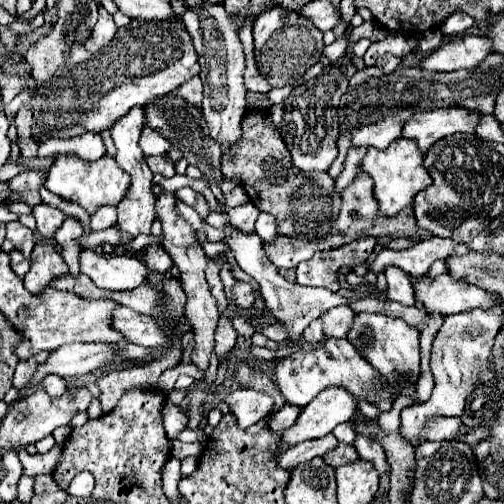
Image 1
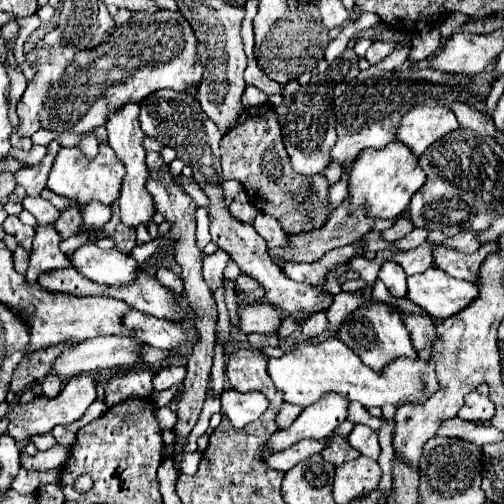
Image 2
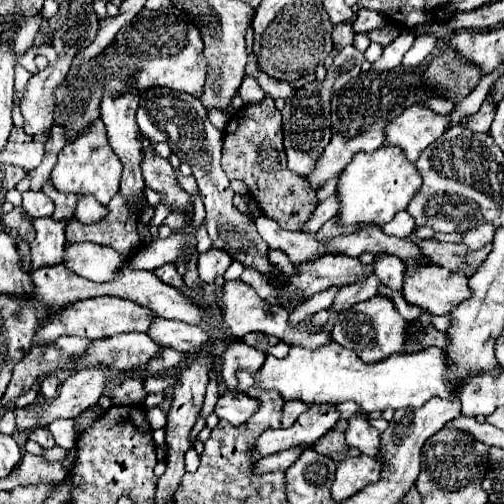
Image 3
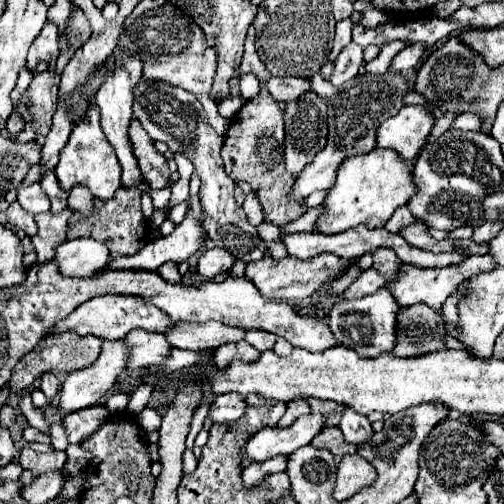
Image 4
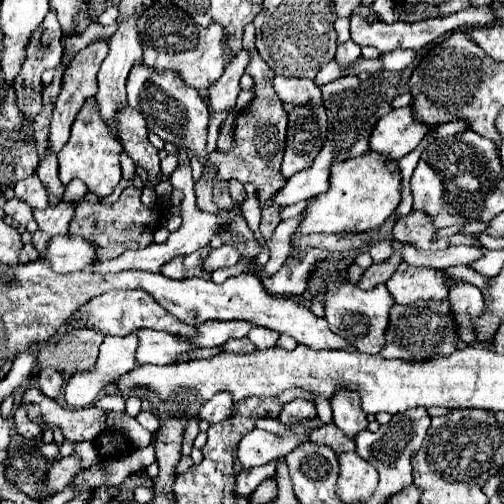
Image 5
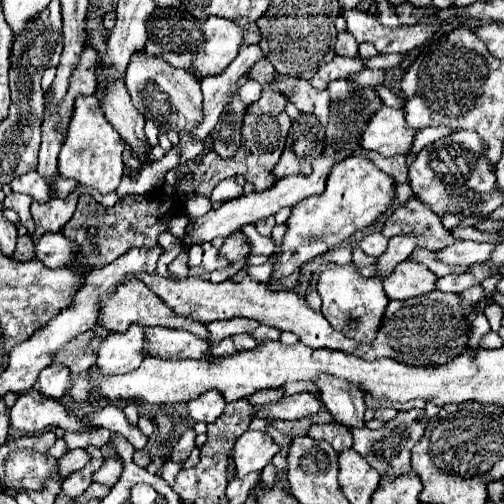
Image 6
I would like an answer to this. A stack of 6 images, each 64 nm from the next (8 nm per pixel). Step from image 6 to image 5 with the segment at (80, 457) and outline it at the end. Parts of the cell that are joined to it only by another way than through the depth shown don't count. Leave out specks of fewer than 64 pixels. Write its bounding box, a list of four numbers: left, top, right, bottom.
[46,454,80,496]

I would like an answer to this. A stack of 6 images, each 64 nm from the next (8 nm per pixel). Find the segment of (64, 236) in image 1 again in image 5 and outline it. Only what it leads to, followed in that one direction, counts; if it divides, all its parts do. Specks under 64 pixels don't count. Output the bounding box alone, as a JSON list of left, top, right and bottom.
[36,152,64,206]

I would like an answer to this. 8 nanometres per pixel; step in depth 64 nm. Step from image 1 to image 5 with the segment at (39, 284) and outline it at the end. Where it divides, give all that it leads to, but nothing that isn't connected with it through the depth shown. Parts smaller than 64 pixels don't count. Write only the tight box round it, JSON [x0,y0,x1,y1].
[34,202,74,256]

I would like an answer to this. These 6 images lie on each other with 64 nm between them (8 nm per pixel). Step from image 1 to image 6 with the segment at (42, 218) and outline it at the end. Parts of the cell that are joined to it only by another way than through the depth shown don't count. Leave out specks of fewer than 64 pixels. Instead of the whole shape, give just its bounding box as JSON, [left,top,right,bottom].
[10,172,50,204]

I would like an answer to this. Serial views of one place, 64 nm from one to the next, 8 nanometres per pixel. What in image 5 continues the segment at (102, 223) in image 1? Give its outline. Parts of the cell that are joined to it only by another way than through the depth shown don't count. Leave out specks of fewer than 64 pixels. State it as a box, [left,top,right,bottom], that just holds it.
[64,180,88,204]

